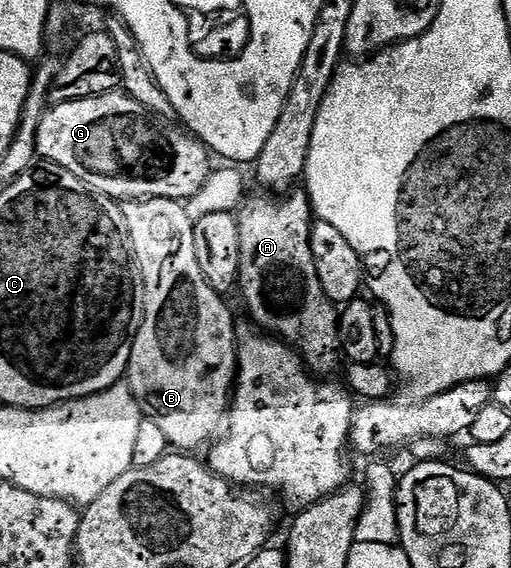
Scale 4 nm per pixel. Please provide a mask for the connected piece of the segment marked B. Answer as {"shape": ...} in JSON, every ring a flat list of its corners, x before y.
{"shape":[[166,198,126,200,122,207,128,227,128,243,132,246,144,294,144,321,132,343,126,383,141,413,161,428,173,449,203,449,217,435,215,432,219,428,221,431,236,383,238,331,232,321,232,312,224,305,225,297,208,285,202,266,198,266,198,254,194,254,194,221,188,217,187,207,181,201]]}

